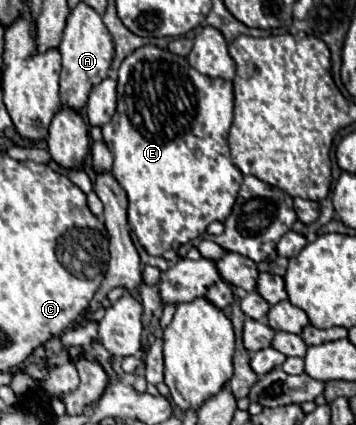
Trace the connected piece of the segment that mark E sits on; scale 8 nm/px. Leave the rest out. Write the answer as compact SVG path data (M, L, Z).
M139 48L123 60L117 82L117 112L101 128L103 142L113 152L113 176L129 198L129 224L139 244L151 256L163 256L167 250L191 242L205 228L231 214L243 174L231 164L227 134L233 120L233 90L227 80L211 80L187 64L183 56L175 56L163 48Z

